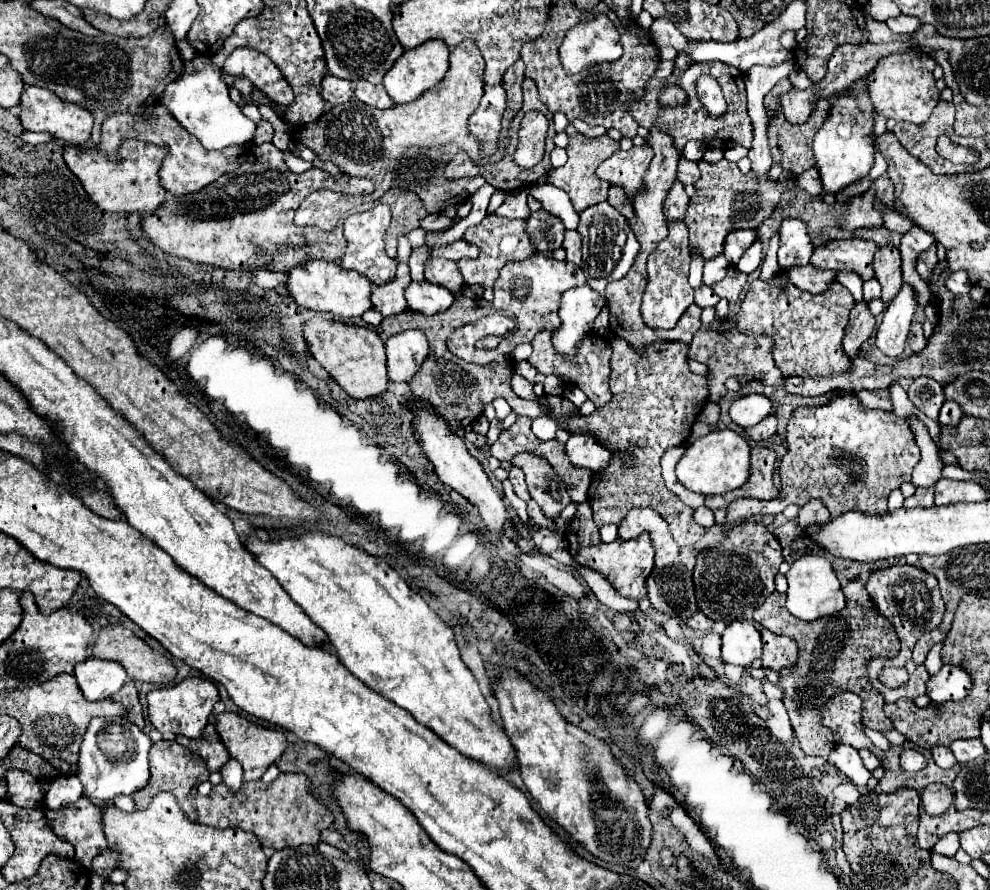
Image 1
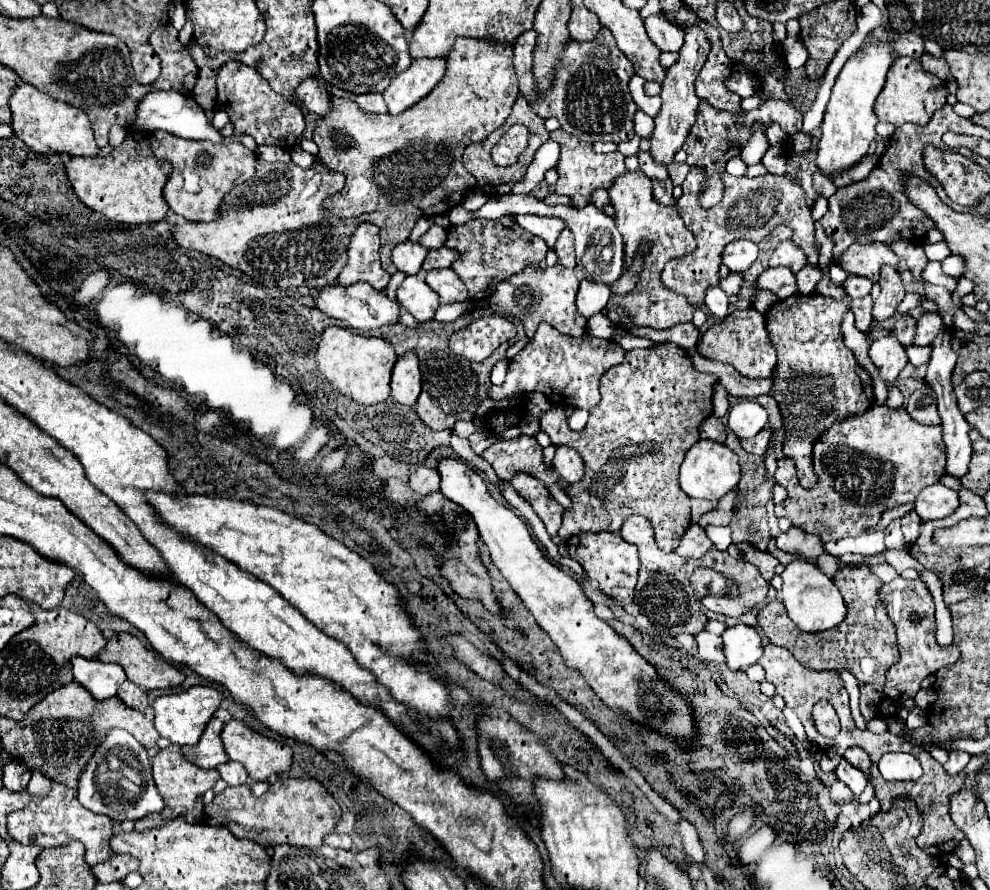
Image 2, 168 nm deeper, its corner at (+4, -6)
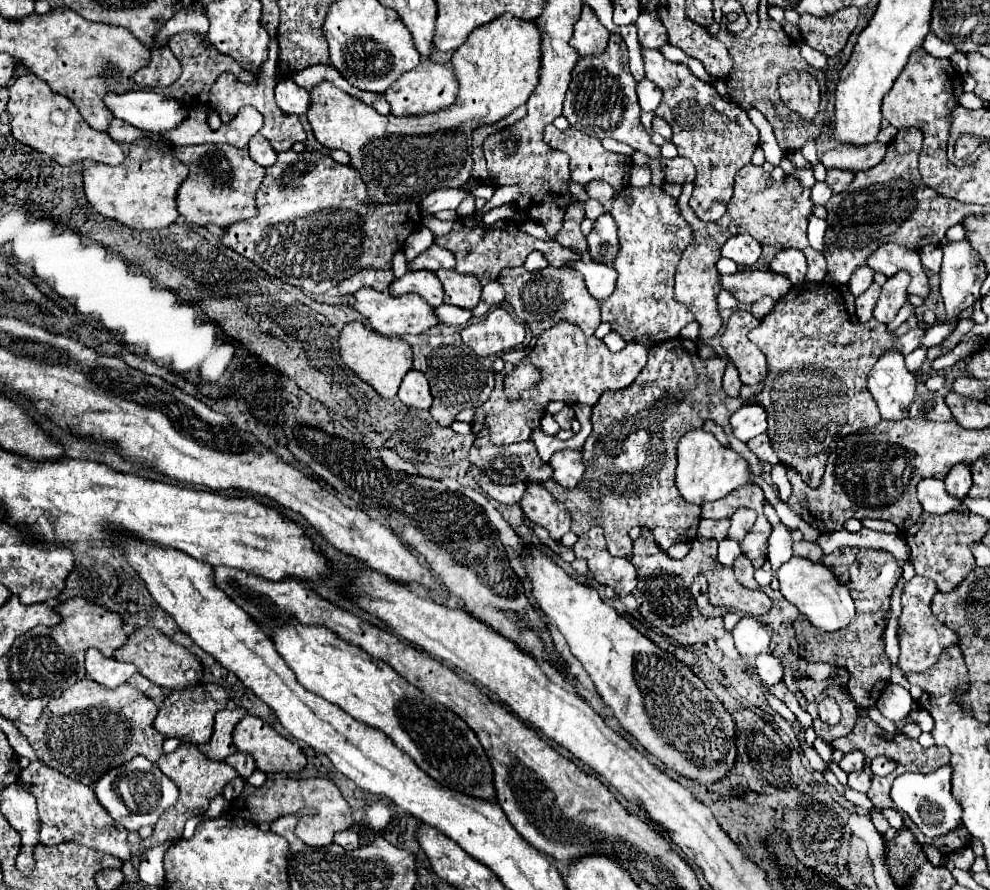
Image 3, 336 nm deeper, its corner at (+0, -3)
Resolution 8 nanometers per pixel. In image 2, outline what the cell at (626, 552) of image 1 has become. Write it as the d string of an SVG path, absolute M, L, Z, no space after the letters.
M599 532L599 534L577 534L573 538L567 540L567 550L569 550L569 556L573 560L577 560L583 568L585 568L585 574L595 580L599 584L599 588L609 594L617 604L633 604L635 600L635 584L637 584L637 570L639 570L639 554L637 554L637 546L631 546L629 542L625 542L621 536L613 534L613 532Z

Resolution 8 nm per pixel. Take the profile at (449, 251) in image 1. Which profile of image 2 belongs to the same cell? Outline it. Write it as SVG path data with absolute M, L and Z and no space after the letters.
M441 246L437 250L429 250L425 262L423 262L423 270L433 270L433 268L449 268L453 262L457 260L457 252L453 248Z

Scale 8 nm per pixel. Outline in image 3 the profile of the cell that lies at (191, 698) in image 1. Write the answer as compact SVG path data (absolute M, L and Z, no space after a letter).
M197 685L195 689L173 691L161 705L155 717L155 729L165 737L177 737L185 743L209 743L213 733L213 717L227 707L227 691L221 685Z

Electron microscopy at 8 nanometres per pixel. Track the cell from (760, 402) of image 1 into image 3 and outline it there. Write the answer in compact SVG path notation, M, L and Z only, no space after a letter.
M743 405L731 415L731 427L733 435L747 443L749 439L767 431L767 413L759 405Z

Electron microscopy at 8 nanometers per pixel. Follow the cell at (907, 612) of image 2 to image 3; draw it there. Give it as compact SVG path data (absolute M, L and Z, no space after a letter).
M915 575L905 587L903 587L903 595L901 595L901 625L905 627L905 635L899 637L899 647L901 647L901 655L899 655L899 667L903 673L907 671L925 671L929 669L933 663L937 663L937 657L941 655L941 651L949 645L957 645L959 637L945 627L941 621L937 621L937 617L931 613L931 599L937 593L937 585L933 583L933 579L927 577L919 577Z

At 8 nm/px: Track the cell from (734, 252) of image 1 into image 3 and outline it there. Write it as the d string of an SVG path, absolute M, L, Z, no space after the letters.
M737 235L727 239L721 249L721 255L733 259L741 267L751 267L761 255L761 245L749 235Z

